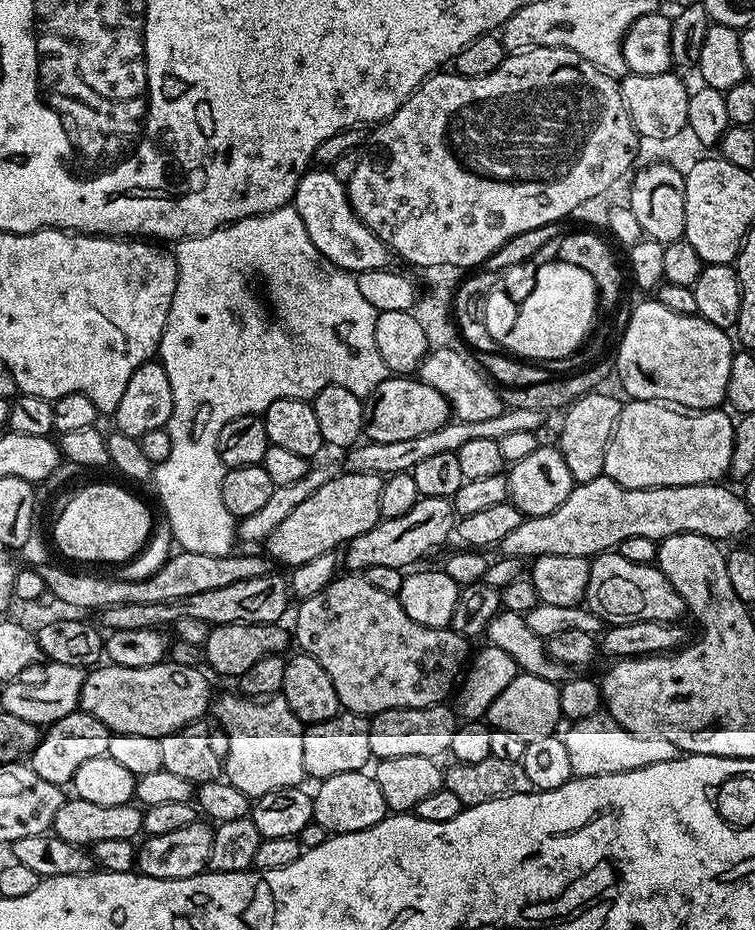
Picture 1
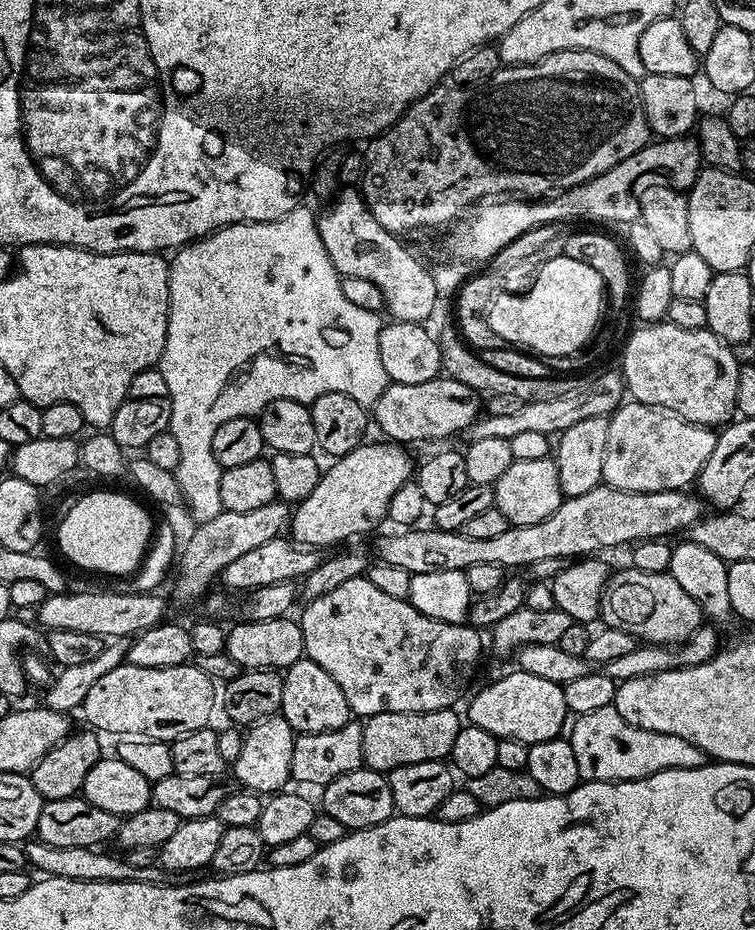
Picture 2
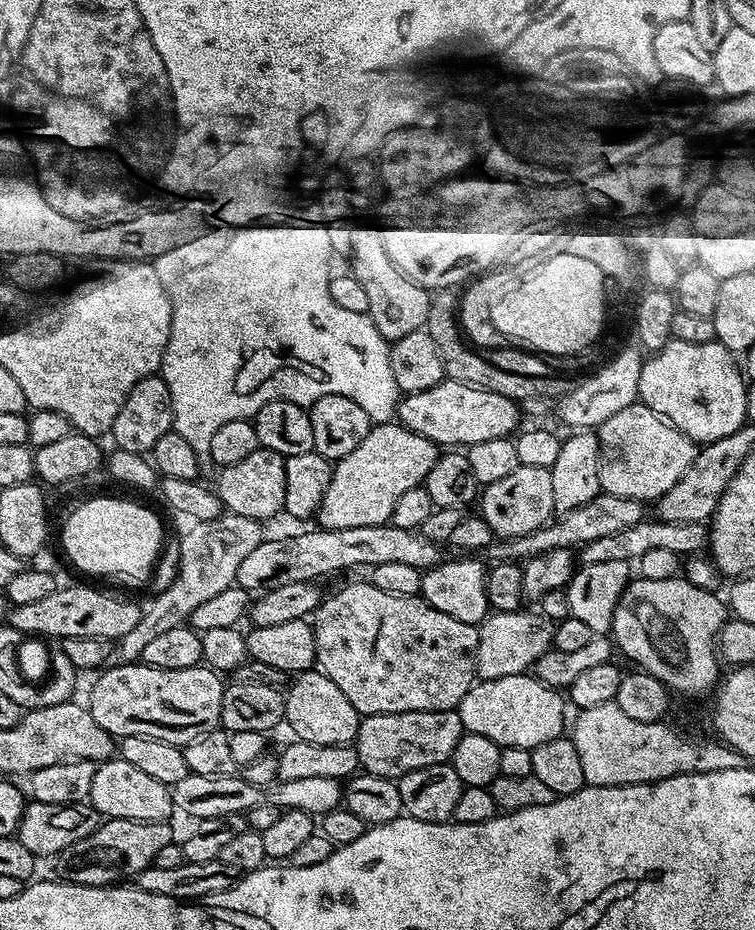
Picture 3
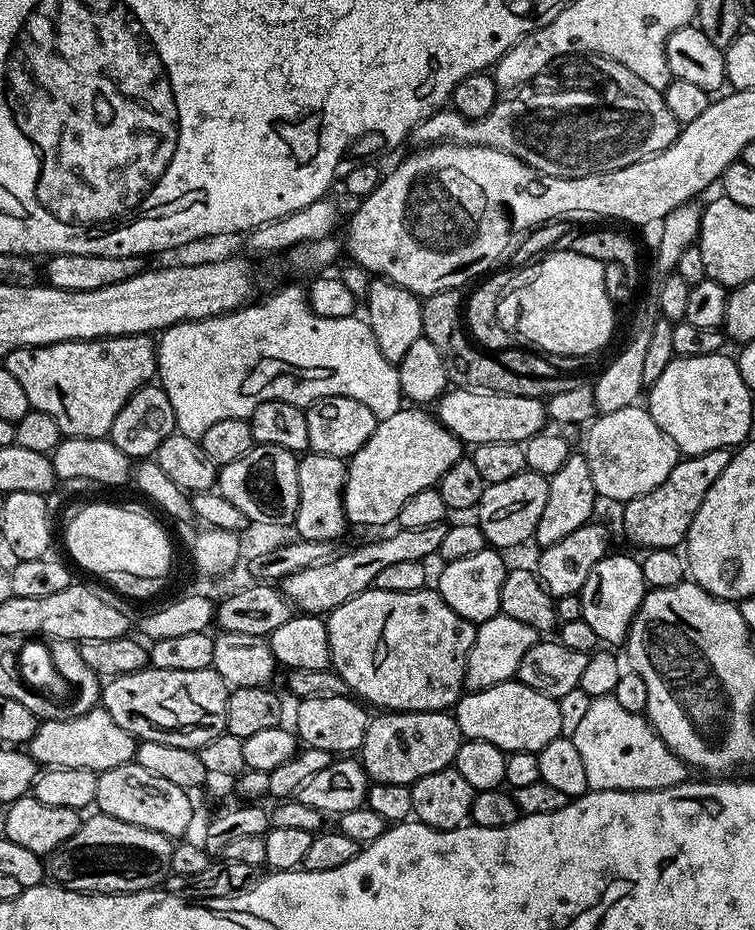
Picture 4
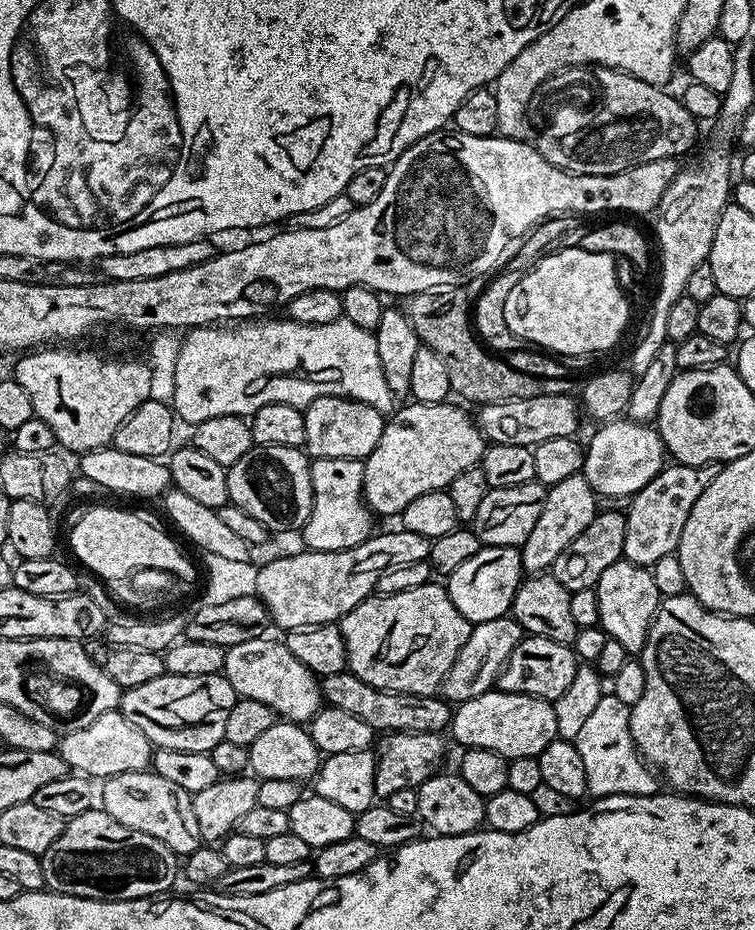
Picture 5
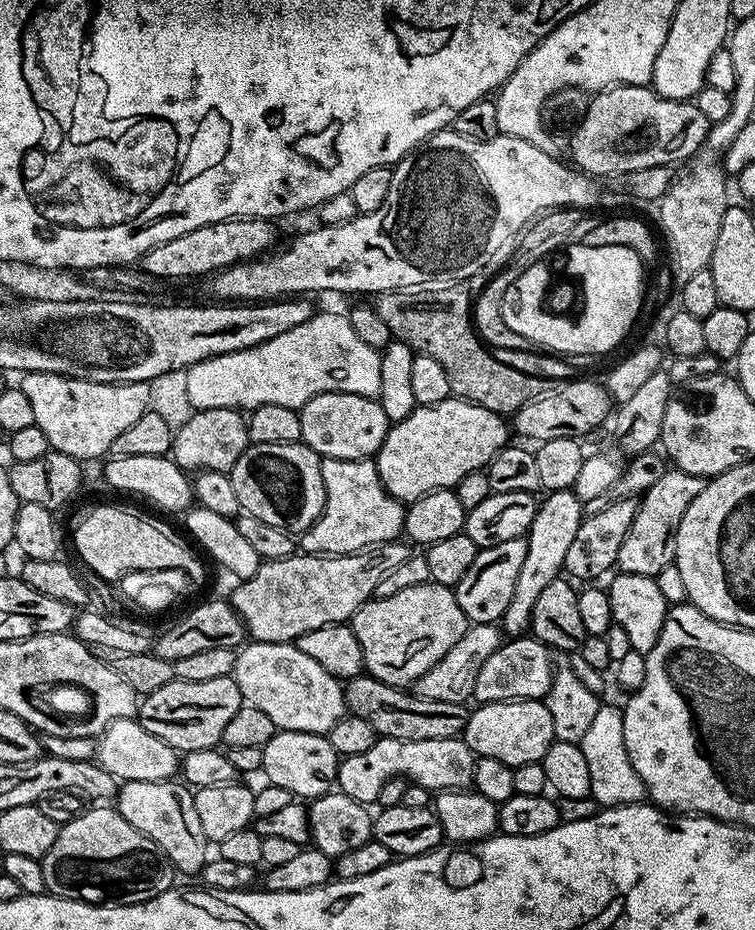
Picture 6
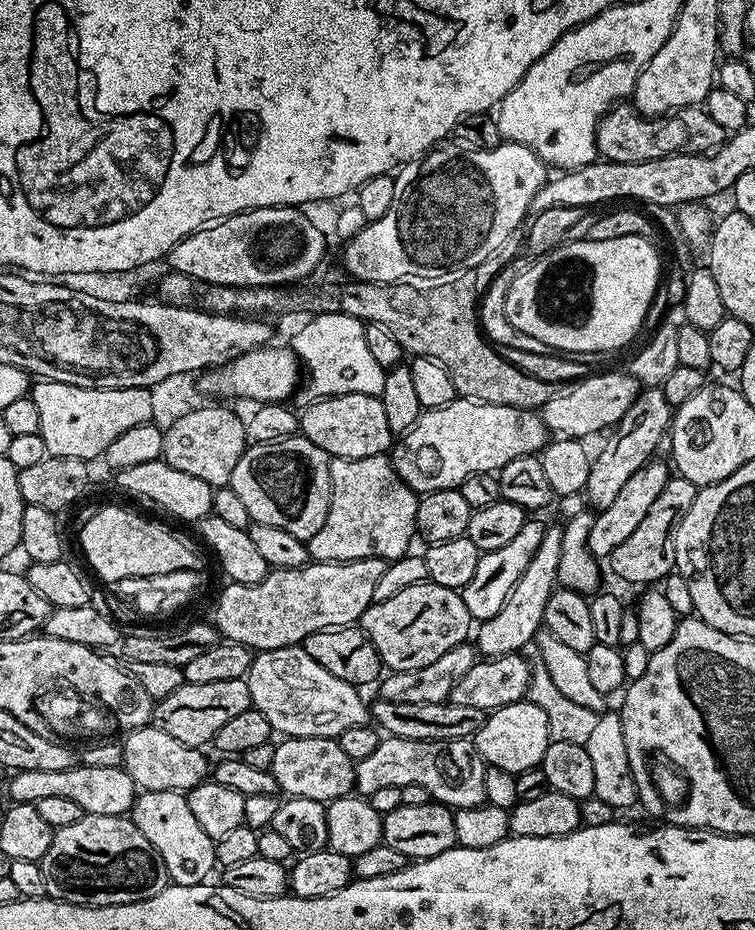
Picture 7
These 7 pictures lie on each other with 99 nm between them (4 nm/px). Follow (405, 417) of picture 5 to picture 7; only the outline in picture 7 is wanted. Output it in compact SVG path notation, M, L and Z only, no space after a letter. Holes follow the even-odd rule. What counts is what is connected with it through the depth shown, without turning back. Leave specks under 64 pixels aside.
M457 398L441 408L430 408L421 411L418 422L409 432L403 433L395 441L390 452L394 470L417 494L459 488L462 481L470 478L470 474L479 472L499 473L506 462L514 462L514 458L535 456L544 451L544 445L549 443L550 433L544 425L539 411L531 408L515 408L514 406L498 406L497 404L482 404L475 400Z

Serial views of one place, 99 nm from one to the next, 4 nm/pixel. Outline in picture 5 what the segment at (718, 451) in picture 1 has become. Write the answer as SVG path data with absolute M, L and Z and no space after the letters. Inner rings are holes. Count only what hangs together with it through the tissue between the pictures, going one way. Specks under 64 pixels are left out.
M617 418L599 425L600 428L592 436L592 441L586 444L584 453L584 467L582 474L586 482L596 491L597 497L604 496L624 496L631 498L635 492L642 490L650 478L654 478L660 469L666 464L666 449L660 441L660 433L655 427L648 424L640 424L637 420L627 418Z

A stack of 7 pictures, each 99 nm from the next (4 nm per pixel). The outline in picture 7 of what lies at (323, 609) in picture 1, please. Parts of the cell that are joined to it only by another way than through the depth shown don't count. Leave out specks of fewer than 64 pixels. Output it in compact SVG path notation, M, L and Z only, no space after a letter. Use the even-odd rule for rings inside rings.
M431 582L406 586L406 590L394 594L394 598L386 598L386 602L373 602L361 614L358 624L378 650L381 665L388 672L430 666L446 650L465 643L474 628L463 595L455 588Z

